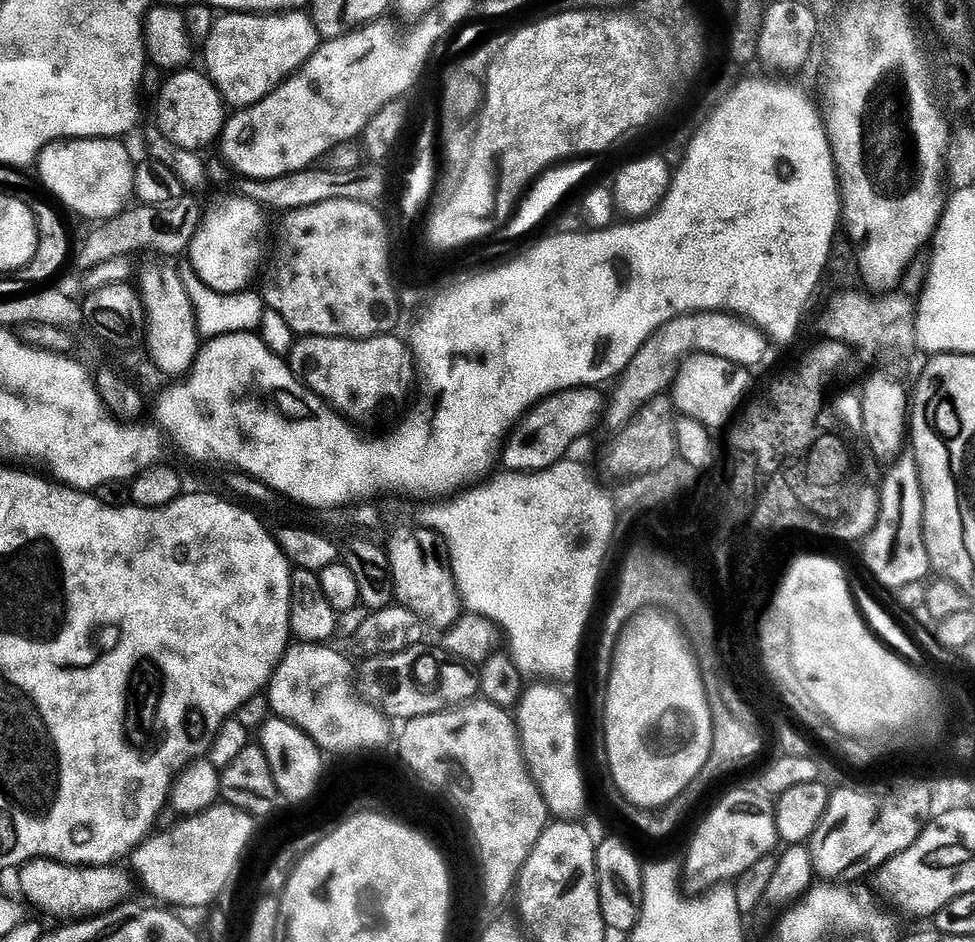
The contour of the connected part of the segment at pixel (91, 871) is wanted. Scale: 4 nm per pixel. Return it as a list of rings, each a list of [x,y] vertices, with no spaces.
[[[37,858],[23,865],[17,875],[20,892],[29,905],[32,903],[38,908],[64,914],[103,914],[119,909],[128,896],[129,873],[114,871],[116,870],[108,866],[77,866],[64,864],[60,860]]]

